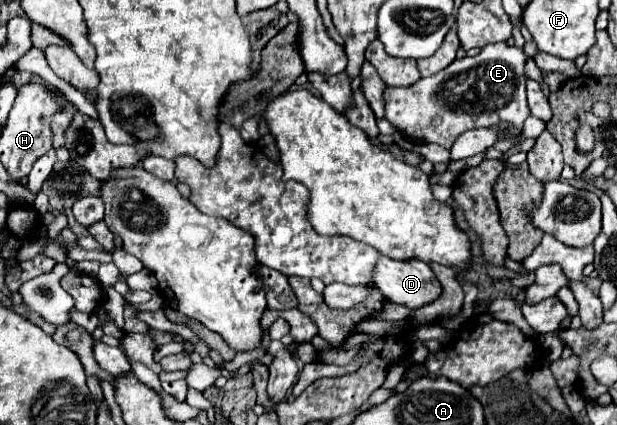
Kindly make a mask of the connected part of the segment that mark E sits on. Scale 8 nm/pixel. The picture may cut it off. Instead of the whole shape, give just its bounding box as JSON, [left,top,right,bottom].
[384,43,530,149]

